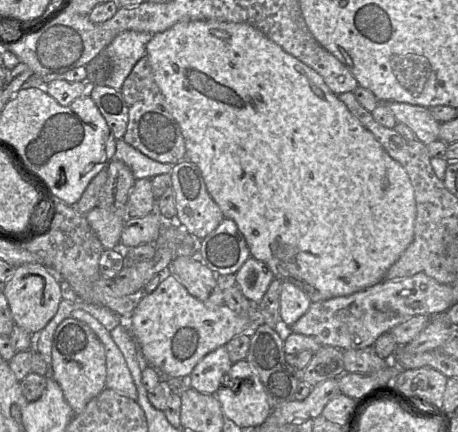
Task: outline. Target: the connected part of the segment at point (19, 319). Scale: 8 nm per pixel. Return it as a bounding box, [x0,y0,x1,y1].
[1,264,62,334]

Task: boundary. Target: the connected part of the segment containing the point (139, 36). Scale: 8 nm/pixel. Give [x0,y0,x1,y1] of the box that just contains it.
[105,31,152,91]

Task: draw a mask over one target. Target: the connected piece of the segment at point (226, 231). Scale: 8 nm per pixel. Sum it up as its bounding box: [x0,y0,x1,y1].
[198,218,250,275]

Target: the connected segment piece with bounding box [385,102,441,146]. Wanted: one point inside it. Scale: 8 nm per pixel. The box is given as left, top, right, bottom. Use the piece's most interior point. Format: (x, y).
(419, 119)

